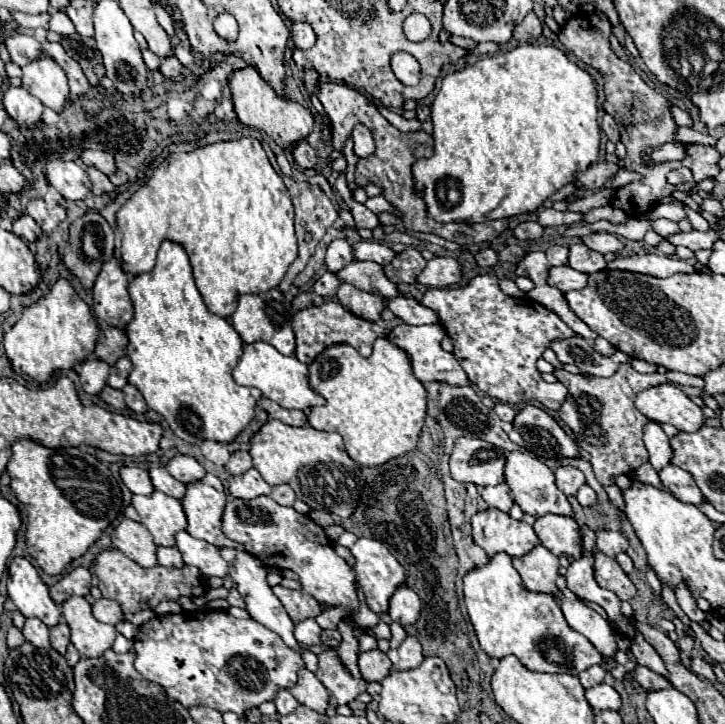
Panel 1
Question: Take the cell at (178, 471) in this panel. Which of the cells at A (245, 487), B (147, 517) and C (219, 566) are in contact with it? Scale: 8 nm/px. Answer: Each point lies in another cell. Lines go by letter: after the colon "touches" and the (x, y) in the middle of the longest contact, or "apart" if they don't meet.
A: apart
B: apart
C: apart

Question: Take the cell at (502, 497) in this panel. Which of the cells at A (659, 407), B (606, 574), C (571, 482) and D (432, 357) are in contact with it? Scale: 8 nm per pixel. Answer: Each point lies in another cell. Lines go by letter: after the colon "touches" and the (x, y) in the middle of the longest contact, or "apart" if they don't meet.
A: apart
B: apart
C: apart
D: apart

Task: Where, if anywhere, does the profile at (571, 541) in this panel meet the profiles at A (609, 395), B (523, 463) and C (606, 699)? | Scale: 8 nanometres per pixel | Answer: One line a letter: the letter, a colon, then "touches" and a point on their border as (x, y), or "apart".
A: apart
B: touches (555, 514)
C: apart

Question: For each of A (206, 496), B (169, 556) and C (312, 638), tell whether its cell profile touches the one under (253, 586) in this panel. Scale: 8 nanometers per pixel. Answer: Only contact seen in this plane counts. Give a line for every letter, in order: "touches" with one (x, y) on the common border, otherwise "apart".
A: touches (232, 547)
B: apart
C: touches (294, 635)

